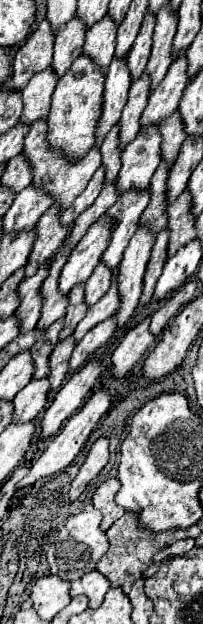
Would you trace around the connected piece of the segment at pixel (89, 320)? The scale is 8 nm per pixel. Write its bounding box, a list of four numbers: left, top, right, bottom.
[74,270,120,340]

